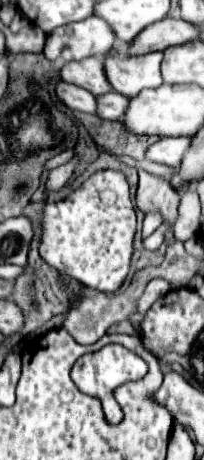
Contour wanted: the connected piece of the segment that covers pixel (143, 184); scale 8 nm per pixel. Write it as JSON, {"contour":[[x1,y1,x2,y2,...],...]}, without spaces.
{"contour":[[138,170,140,182,136,192,136,204,142,212,160,210,164,214,164,222,174,222,178,216,178,192,170,184,170,180,158,178,146,170]]}

